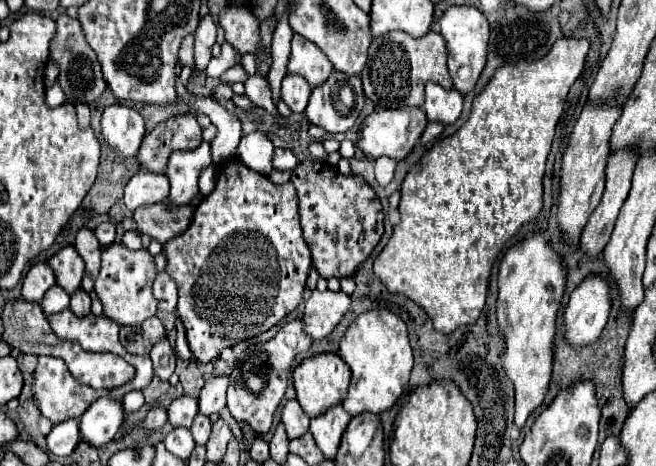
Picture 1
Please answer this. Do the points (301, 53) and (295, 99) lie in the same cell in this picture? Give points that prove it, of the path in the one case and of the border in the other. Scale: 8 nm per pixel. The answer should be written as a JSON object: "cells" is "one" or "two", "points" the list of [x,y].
{"cells":"two","points":[[287,76],[293,74],[302,76],[304,77],[304,79],[306,79],[306,81],[308,81],[308,83],[313,88]]}

